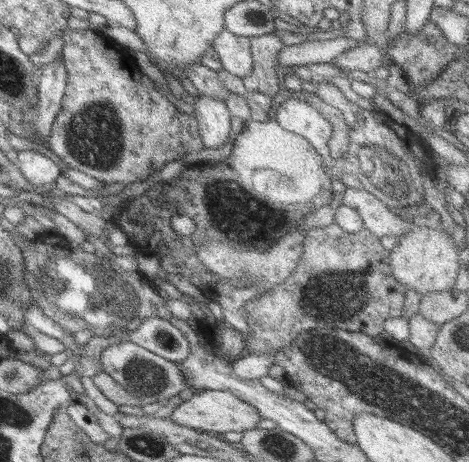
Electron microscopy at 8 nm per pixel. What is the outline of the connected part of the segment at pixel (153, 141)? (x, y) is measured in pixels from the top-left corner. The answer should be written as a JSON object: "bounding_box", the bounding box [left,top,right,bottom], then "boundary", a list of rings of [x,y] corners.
{"bounding_box":[44,28,204,188],"boundary":[[[66,28],[60,33],[63,40],[62,50],[60,55],[62,56],[62,61],[65,66],[66,71],[66,84],[64,89],[64,94],[62,97],[62,102],[60,105],[60,110],[55,114],[53,123],[50,127],[50,132],[44,140],[44,146],[54,153],[66,167],[71,170],[77,170],[81,173],[89,176],[97,181],[102,182],[106,186],[111,186],[112,188],[117,188],[123,184],[131,184],[132,182],[143,182],[152,173],[157,173],[161,170],[162,166],[165,164],[179,160],[181,156],[187,155],[187,153],[193,153],[194,151],[199,151],[204,147],[201,138],[198,134],[198,127],[196,124],[196,119],[191,115],[184,114],[182,111],[178,110],[165,98],[164,95],[157,92],[154,83],[147,78],[143,72],[135,66],[135,62],[129,52],[127,52],[123,47],[108,41],[103,35],[90,28],[72,30]]]}

